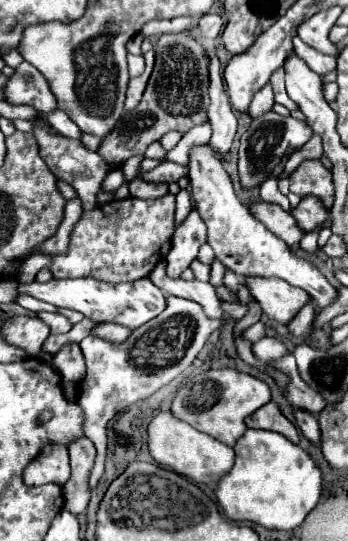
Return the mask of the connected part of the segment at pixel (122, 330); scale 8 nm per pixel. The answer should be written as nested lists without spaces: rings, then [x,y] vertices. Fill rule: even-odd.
[[[100,323],[94,331],[92,331],[92,335],[98,335],[98,337],[102,337],[102,339],[106,339],[106,341],[112,341],[112,343],[122,343],[122,341],[126,341],[130,335],[132,335],[132,329],[126,329],[126,327],[120,327],[120,325],[110,325],[110,323]]]

